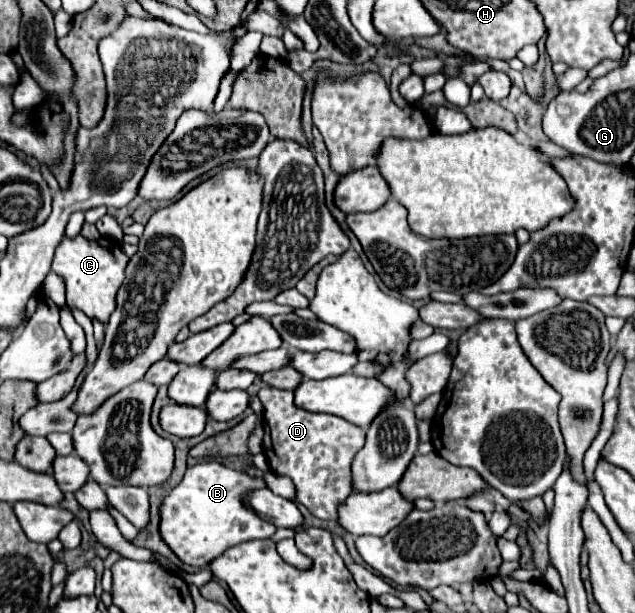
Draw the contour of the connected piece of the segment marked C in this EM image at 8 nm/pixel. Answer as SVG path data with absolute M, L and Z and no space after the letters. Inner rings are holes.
M81 235L73 239L63 239L55 251L53 271L61 275L67 289L67 305L83 311L89 319L99 319L101 323L109 321L109 315L117 307L117 291L125 279L125 267L129 257L121 251L121 245L113 239L101 237L99 241L89 241Z

